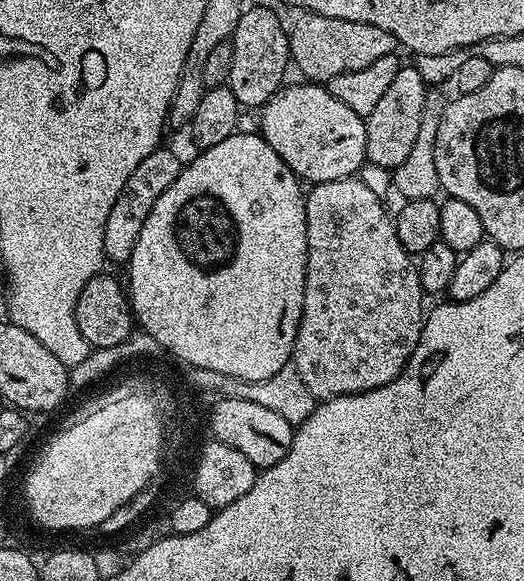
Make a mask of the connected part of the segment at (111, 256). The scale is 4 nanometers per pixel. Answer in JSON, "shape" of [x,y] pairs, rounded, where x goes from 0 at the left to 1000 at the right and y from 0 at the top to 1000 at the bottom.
{"shape":[[[303,255],[290,262],[269,279],[244,303],[244,317],[221,337],[221,351],[214,351],[214,365],[206,365],[206,386],[198,386],[198,434],[202,435],[202,451],[246,453],[252,441],[252,427],[260,427],[260,413],[267,413],[267,392],[275,392],[275,379],[282,379],[282,365],[290,365],[290,351],[305,344],[313,330],[344,303],[351,279],[340,274],[328,260],[319,255]]]}

